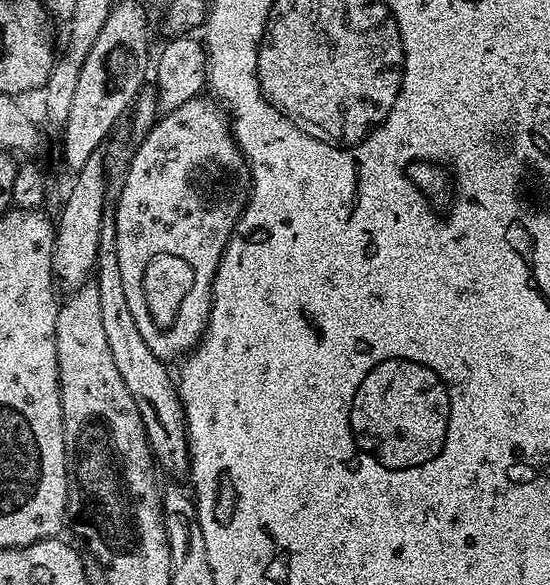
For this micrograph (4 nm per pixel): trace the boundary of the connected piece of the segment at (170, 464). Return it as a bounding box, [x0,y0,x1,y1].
[94,211,189,476]

